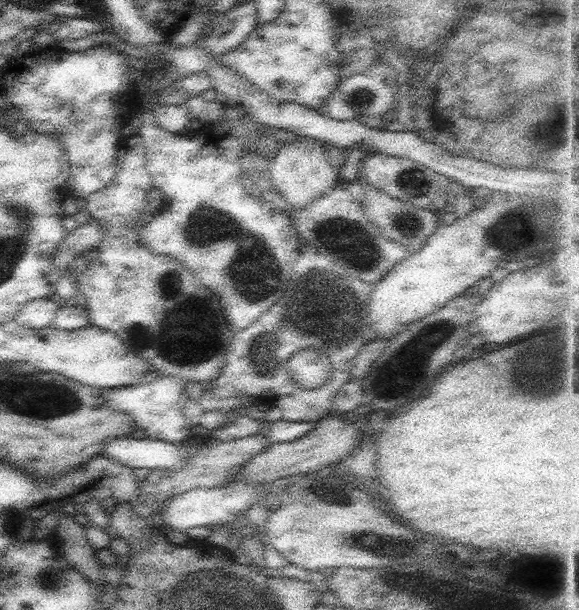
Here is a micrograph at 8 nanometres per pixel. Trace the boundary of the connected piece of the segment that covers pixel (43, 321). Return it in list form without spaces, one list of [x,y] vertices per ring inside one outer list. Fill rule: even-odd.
[[[56,297],[40,298],[28,301],[18,311],[18,324],[32,329],[44,329],[55,323],[55,317],[63,302]]]

